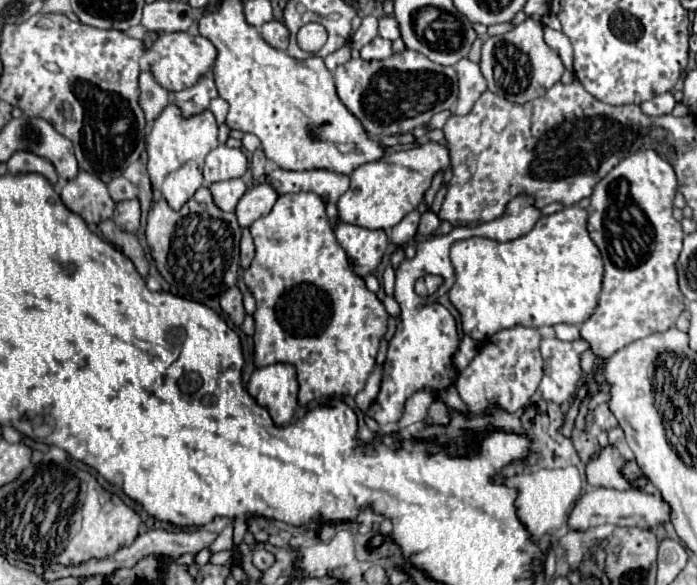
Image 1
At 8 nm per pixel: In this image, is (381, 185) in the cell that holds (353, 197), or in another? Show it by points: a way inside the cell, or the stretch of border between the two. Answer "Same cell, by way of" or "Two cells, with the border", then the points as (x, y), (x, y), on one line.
Same cell, by way of (358, 198), (370, 186)

